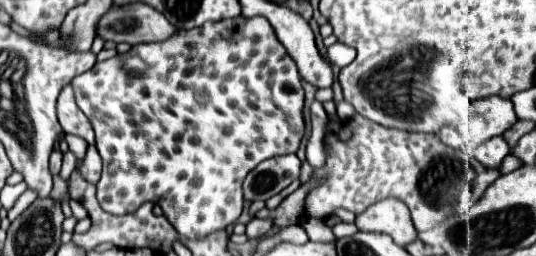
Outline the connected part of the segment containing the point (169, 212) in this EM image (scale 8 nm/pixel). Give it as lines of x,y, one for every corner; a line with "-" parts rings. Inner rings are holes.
238,16
234,20
208,22
200,28
182,30
164,42
136,44
126,54
116,54
114,58
98,62
88,72
76,76
72,80
72,86
76,94
76,104
92,122
92,128
96,132
96,148
104,162
102,176
96,184
100,206
110,214
130,214
136,208
140,208
144,202
154,202
164,210
164,216
176,228
176,232
190,240
200,240
204,236
210,236
212,232
224,230
228,224
234,224
242,214
242,204
244,204
242,182
246,174
252,168
256,168
262,160
268,160
280,154
294,154
304,136
304,118
302,118
304,88
302,88
300,74
296,72
294,60
288,56
288,52
284,52
284,46
278,42
274,28
268,24
266,18
260,18
260,16
250,20
246,20
244,16

